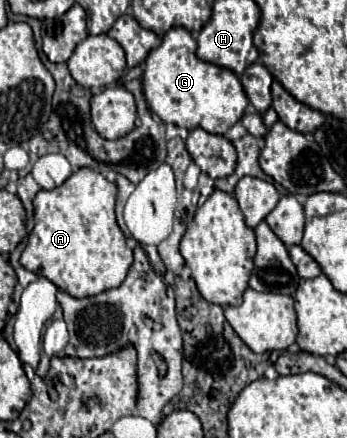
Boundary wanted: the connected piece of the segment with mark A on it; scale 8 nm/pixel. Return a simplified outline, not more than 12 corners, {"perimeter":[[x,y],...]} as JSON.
{"perimeter":[[87,151],[33,200],[20,263],[72,297],[114,289],[132,265],[116,185]]}

